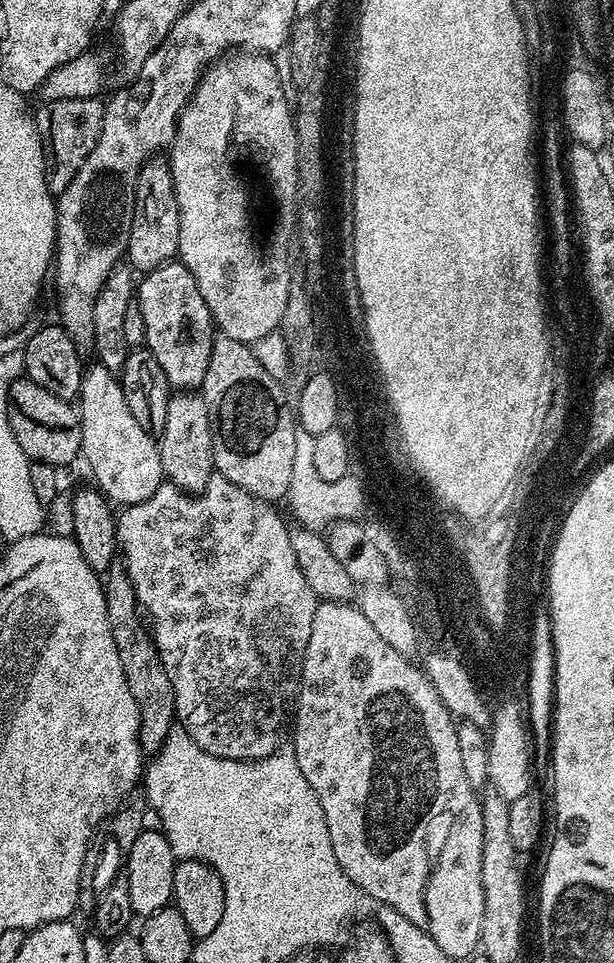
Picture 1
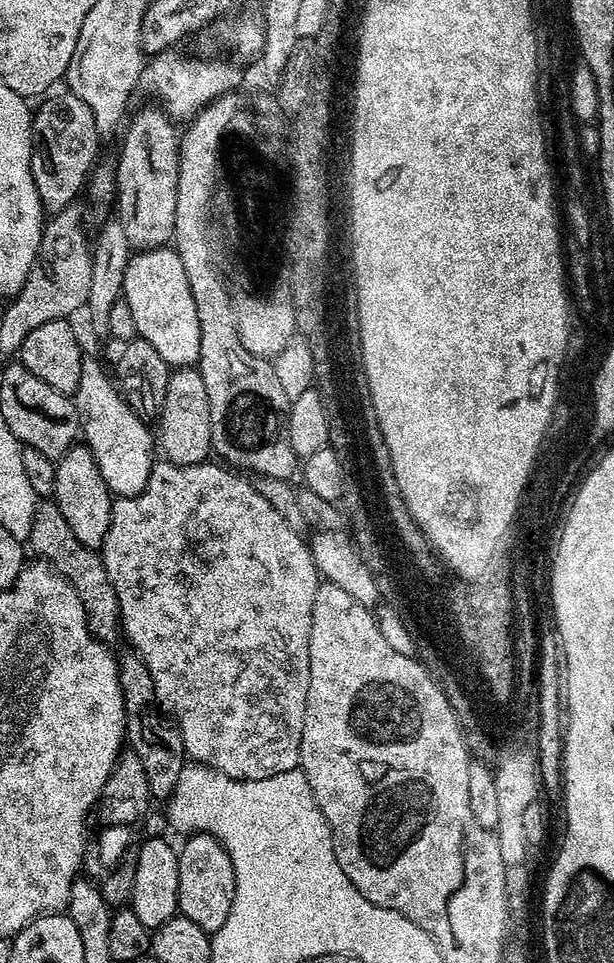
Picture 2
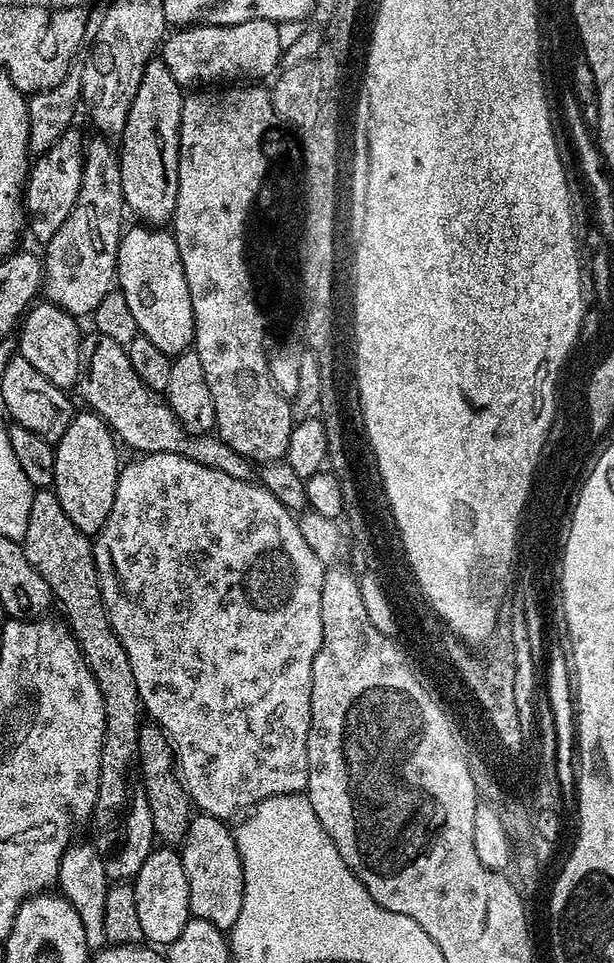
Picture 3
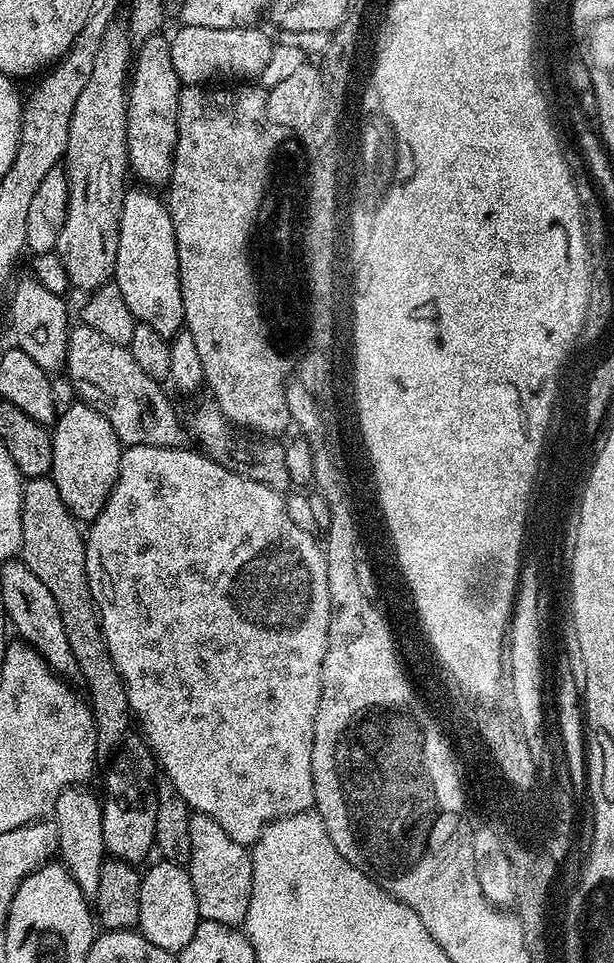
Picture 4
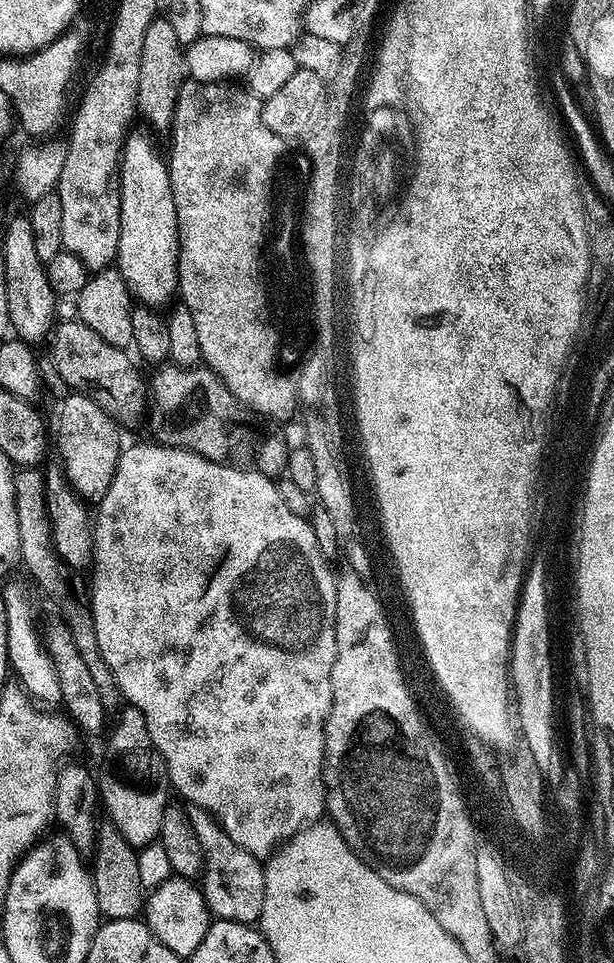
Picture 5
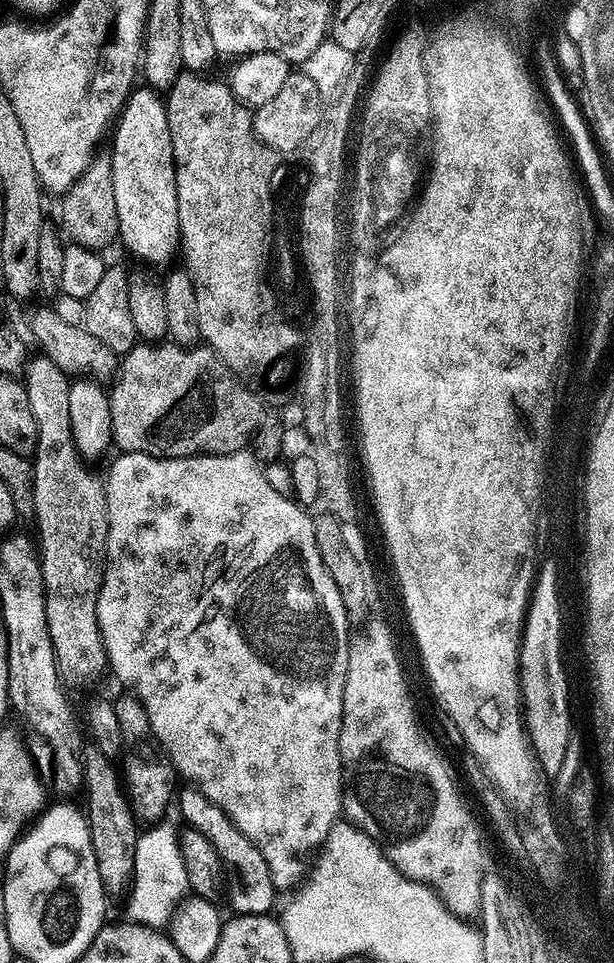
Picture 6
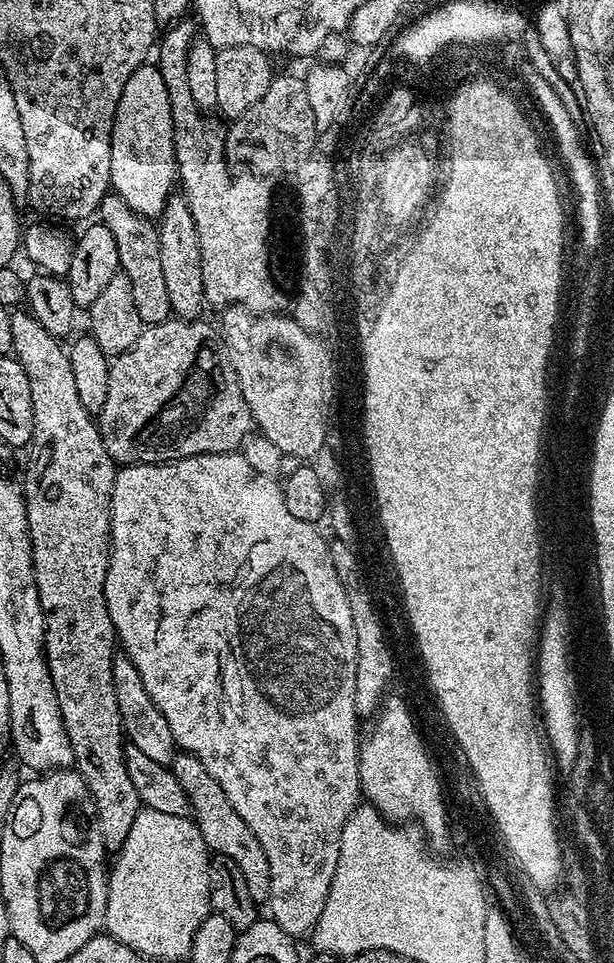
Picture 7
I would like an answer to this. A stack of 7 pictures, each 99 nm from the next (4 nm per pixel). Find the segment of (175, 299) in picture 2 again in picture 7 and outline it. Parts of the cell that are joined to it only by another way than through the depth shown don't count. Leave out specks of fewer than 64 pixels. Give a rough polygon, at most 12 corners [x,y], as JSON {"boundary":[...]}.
{"boundary":[[145,62],[118,98],[111,191],[159,218],[178,180],[170,94]]}

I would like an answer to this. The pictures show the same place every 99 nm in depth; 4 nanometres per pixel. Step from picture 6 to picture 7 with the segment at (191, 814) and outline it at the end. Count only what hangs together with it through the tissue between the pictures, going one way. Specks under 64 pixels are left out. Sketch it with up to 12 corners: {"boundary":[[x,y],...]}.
{"boundary":[[190,752],[170,765],[206,846],[267,901],[270,862],[222,786]]}

